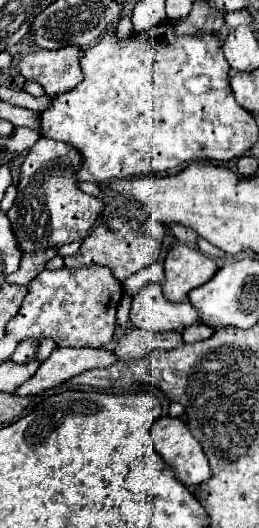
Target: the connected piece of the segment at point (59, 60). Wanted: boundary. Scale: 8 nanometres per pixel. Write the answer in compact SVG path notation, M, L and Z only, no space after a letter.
M64 47L58 51L34 51L16 61L16 69L22 77L38 81L48 97L74 89L82 81L80 71L82 49Z

